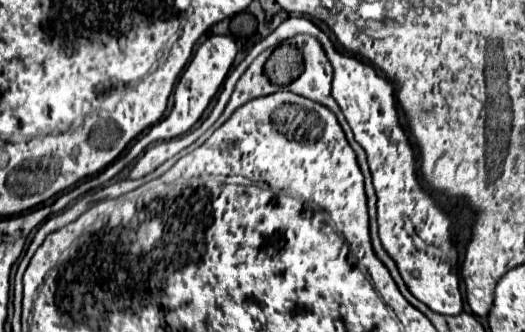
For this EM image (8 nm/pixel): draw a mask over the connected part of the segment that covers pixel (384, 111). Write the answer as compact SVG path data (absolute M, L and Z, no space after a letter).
M288 17L286 21L280 23L278 29L274 29L268 37L264 37L262 41L257 42L251 47L252 49L248 51L244 61L235 67L234 70L231 71L232 73L225 79L226 82L224 82L223 85L224 89L222 89L222 93L220 93L220 97L218 97L218 103L216 103L216 107L212 109L210 117L208 117L206 121L202 121L202 125L200 125L198 129L194 129L192 133L186 133L184 137L176 137L176 139L162 141L162 143L156 143L156 145L148 147L148 149L144 151L144 155L140 155L140 159L136 161L136 165L132 167L132 171L130 171L128 177L130 177L130 179L140 179L140 177L152 173L156 167L160 167L164 161L168 161L170 157L174 157L174 155L180 153L182 149L186 149L188 145L192 145L192 143L194 143L194 141L196 141L196 139L198 139L198 137L200 137L200 135L220 117L220 113L222 113L222 109L225 109L237 81L252 61L263 51L268 49L268 47L280 45L280 41L290 39L290 37L294 37L296 33L310 33L310 35L314 35L314 37L322 43L322 47L324 47L324 51L326 51L326 55L328 55L328 59L330 59L330 63L332 63L332 67L334 67L332 97L336 99L338 107L342 109L342 113L344 113L344 117L346 117L346 121L348 121L348 125L350 125L350 129L352 129L352 133L354 133L354 139L356 139L356 141L362 145L362 149L366 151L368 167L370 167L370 173L372 173L374 191L376 191L376 197L378 197L378 201L376 201L378 235L380 235L382 247L384 247L384 249L390 253L390 257L394 259L394 263L396 263L396 267L398 267L398 271L400 271L400 277L404 279L408 291L410 291L418 301L422 301L424 305L428 305L432 311L436 311L436 313L440 313L440 315L458 315L458 313L462 313L464 303L462 303L462 295L460 295L458 249L456 249L456 243L454 243L452 231L450 231L450 229L452 229L452 221L450 221L450 217L444 213L444 209L438 205L438 201L436 201L428 191L424 191L424 189L420 187L416 173L417 169L416 161L414 161L414 151L412 151L412 145L410 145L410 141L408 141L408 137L406 137L406 133L404 133L404 129L400 127L400 121L398 121L394 85L392 85L386 77L380 77L380 75L376 73L376 69L374 69L370 63L364 63L364 61L360 61L358 57L354 57L354 55L350 55L350 53L340 53L340 51L336 51L336 47L332 45L330 37L328 37L322 29L318 29L318 27L316 27L310 19L306 19L306 17Z

